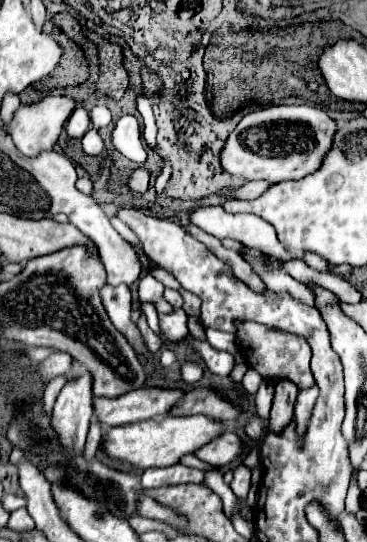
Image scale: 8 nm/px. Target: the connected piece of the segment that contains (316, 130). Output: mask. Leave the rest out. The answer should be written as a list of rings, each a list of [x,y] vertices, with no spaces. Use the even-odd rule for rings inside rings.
[[[274,105],[248,113],[230,133],[220,155],[222,167],[248,181],[266,179],[280,183],[288,179],[302,179],[324,163],[328,147],[334,143],[336,123],[318,107],[308,105]]]

